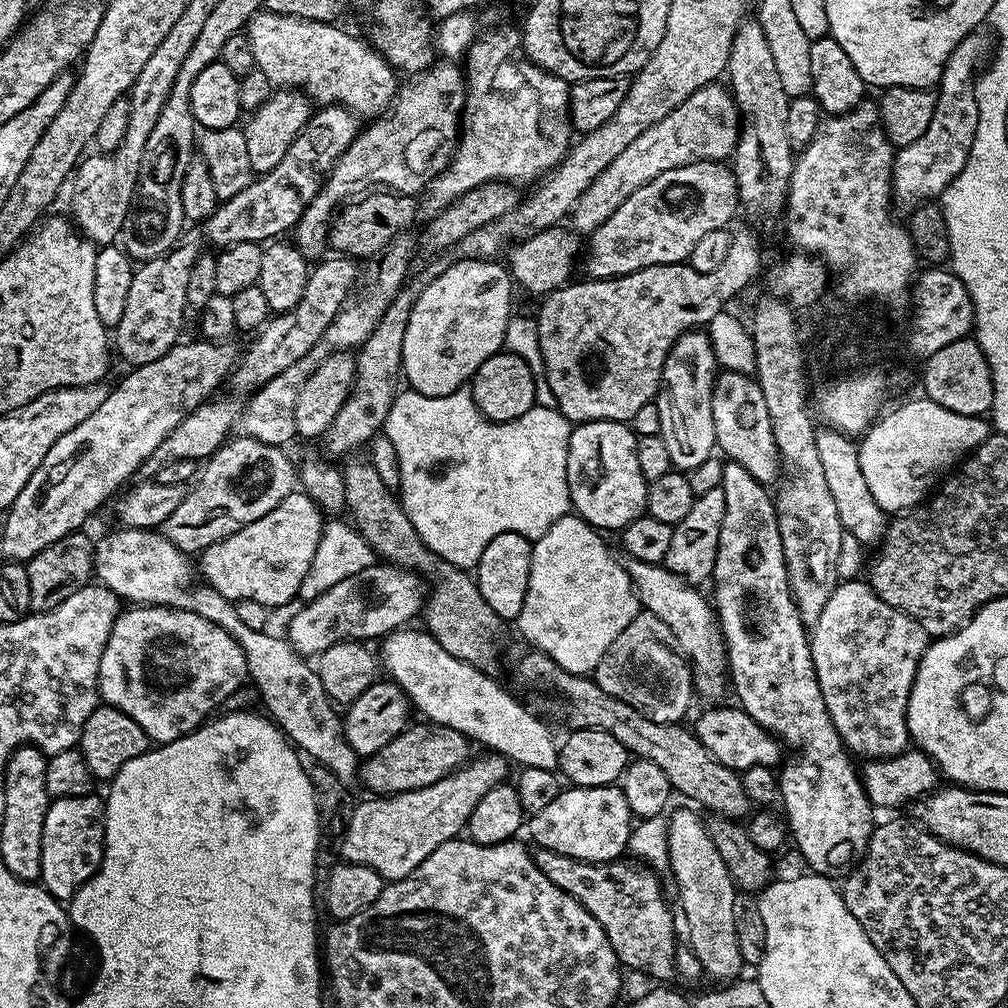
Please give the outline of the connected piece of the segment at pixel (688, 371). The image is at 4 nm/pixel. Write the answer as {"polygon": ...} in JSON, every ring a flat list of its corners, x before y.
{"polygon":[[693,330,679,336,664,363,662,387,658,393,662,426,660,435,670,450,673,465,680,470,702,466,716,448,712,391,716,385,718,363,712,349,712,338,704,330]]}

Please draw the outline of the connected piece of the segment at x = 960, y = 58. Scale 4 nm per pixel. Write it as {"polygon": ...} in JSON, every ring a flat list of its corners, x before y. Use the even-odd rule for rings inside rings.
{"polygon":[[983,31,971,32,950,54,950,58,944,67,944,73,938,87,935,89,936,105,934,106,934,118,930,118,930,126,918,142,910,142,910,146,899,149,892,158,892,179,895,187,892,189,891,199,895,207,901,208,904,214,910,214,919,204,935,201,944,193,946,186,962,174,962,166,966,166,966,158,970,158,970,146,974,146,974,134,978,130,978,102,976,101,976,82,978,73,989,63,994,52,994,44,991,39,983,36]]}

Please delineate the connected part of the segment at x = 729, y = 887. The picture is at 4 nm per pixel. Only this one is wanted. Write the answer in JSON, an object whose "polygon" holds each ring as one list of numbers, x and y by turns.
{"polygon":[[688,808,671,813,668,821,668,868,680,891,680,908,688,923,687,943,702,962,705,977,732,982,741,975,740,968,745,967,738,950,738,930,734,930,734,902,738,889,726,870,726,862,722,862,722,854,718,854,718,846,714,846,710,838,707,823,703,819,700,821,701,813]]}

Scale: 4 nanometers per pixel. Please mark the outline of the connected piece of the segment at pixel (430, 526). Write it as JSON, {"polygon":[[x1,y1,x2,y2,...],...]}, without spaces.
{"polygon":[[468,386,454,390,454,394,445,396,427,396,411,390,397,391,396,400,390,406,390,414,386,418,382,432,383,435,390,438,390,442,394,442,394,450,398,450,398,466,400,467,398,499,403,504,410,522,414,522,414,530,418,530,418,538,422,538,424,545,434,555,441,556,456,568,472,570,482,558,482,550,486,550,486,546,490,546,490,542,494,542,494,538,498,538,498,534,513,532,522,534,526,539,535,542,538,538,542,538,542,534,546,534,546,530,550,530,550,526,554,526,554,522,558,522,558,518,569,515,572,499,566,478,566,454,574,425,571,420,567,420,560,413,559,408,555,406,540,407,534,406,530,410,526,410,526,414,522,414,522,418,498,422,497,420,487,420,480,413,480,407,476,405,471,387]]}

